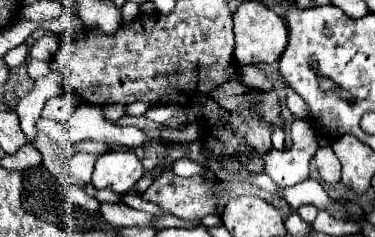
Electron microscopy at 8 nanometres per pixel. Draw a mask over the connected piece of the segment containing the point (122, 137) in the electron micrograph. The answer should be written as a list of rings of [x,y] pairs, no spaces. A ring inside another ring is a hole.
[[[83,103],[75,109],[69,121],[37,121],[37,129],[49,135],[57,143],[79,143],[79,141],[103,141],[107,145],[119,143],[129,149],[143,147],[147,143],[147,133],[137,127],[121,127],[103,117],[103,107],[93,103]]]

